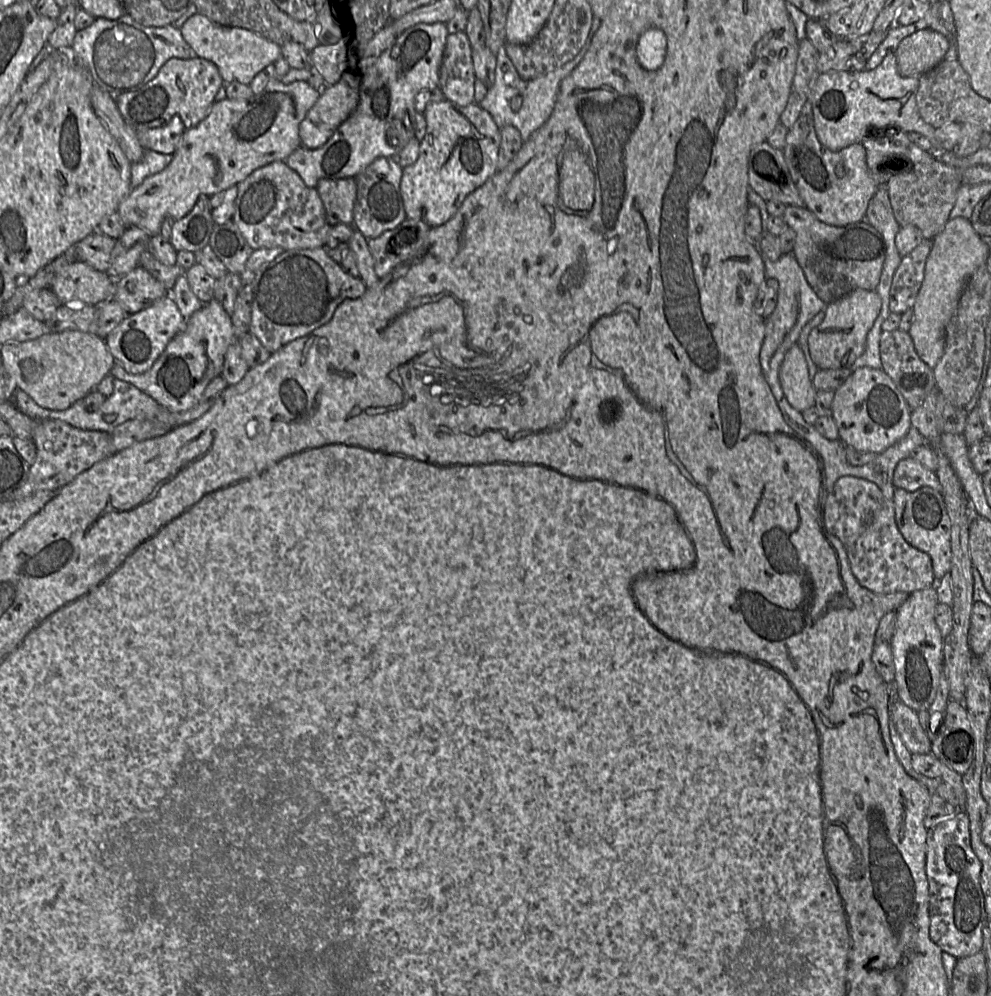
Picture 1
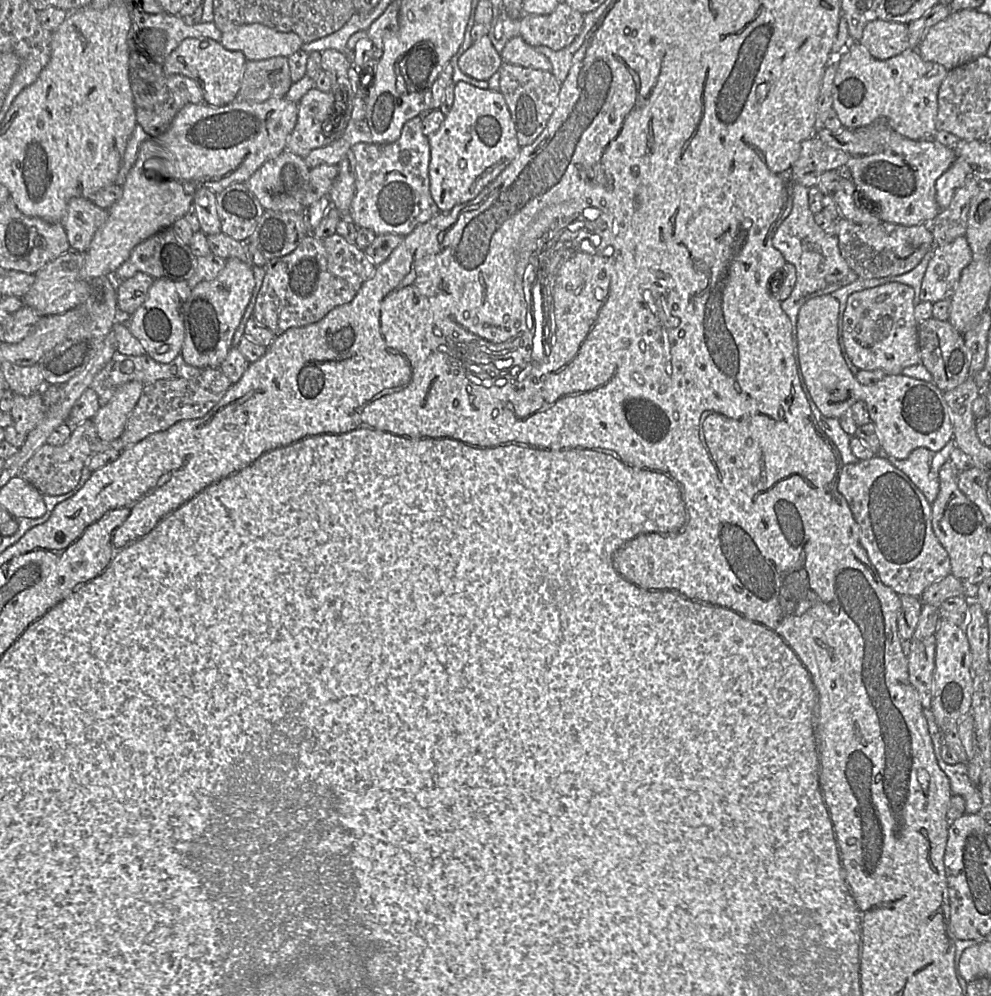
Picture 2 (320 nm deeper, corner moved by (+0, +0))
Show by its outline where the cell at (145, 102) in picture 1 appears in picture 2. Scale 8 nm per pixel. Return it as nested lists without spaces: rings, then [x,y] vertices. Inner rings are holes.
[[[187,38],[160,64],[165,74],[182,75],[197,82],[203,92],[203,102],[221,107],[237,100],[241,77],[247,59],[240,51],[230,51],[210,38]]]

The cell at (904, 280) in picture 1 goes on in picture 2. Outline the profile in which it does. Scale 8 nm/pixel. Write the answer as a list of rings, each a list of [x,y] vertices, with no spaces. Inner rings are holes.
[[[966,238],[935,246],[921,282],[919,301],[936,303],[951,298],[963,269],[972,261],[972,252]]]

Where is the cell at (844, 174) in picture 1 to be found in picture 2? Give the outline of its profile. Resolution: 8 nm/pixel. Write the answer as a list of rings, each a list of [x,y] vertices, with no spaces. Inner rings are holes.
[[[885,122],[852,130],[865,133],[883,146],[880,153],[854,156],[845,165],[857,189],[878,206],[880,220],[905,226],[931,223],[941,211],[936,202],[935,183],[957,159],[954,148],[932,139],[910,140],[894,132]]]

